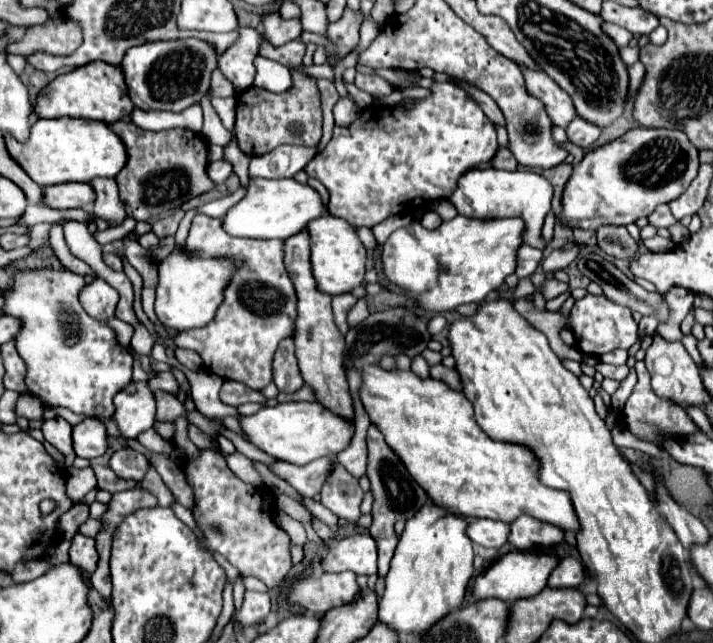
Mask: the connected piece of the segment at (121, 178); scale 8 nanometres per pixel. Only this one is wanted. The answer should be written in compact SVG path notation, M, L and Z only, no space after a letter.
M115 122L111 124L111 130L123 140L127 150L127 166L115 176L119 184L119 198L125 204L125 210L129 216L133 216L137 222L147 220L151 216L157 216L161 212L171 212L183 202L207 192L213 188L213 182L209 180L205 168L207 168L207 144L199 134L189 130L143 130L135 126L133 122Z

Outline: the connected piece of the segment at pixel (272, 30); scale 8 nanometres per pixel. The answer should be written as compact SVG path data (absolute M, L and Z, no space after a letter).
M269 12L261 16L261 28L265 38L269 40L271 46L279 48L285 42L293 42L299 40L303 34L303 26L299 18L291 18L291 20L283 20L279 12Z

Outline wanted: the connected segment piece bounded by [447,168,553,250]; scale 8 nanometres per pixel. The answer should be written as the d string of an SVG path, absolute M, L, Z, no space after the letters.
M483 168L483 170L469 170L459 178L455 192L447 198L461 216L469 218L523 218L525 222L525 244L545 250L546 243L541 238L541 226L545 214L551 210L553 186L537 172L529 170L497 170L497 168Z

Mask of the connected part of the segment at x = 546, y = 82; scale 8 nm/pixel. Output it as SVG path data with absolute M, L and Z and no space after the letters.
M523 68L523 74L527 80L529 94L533 94L545 104L547 114L553 120L553 124L567 128L569 122L577 118L577 110L571 98L567 96L567 92L559 90L559 86L555 86L555 82L551 82L551 78L545 72L533 72L533 70Z

